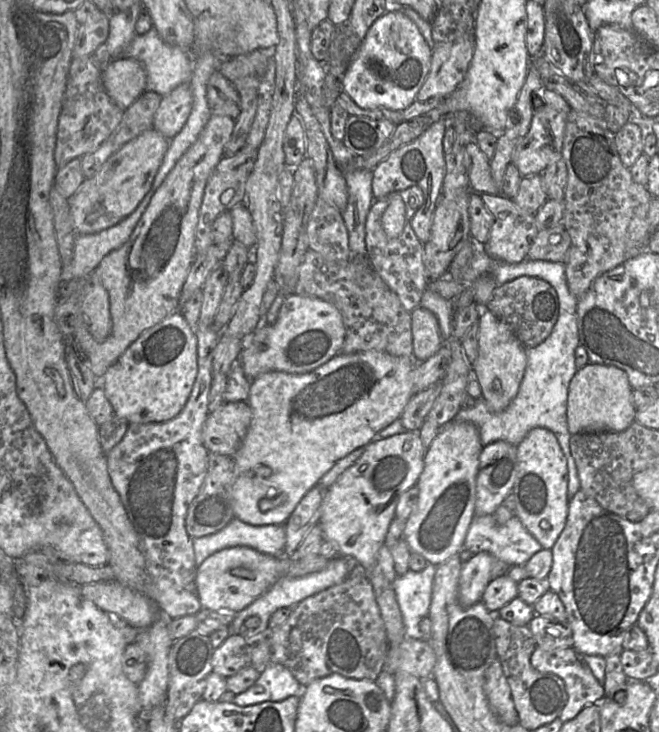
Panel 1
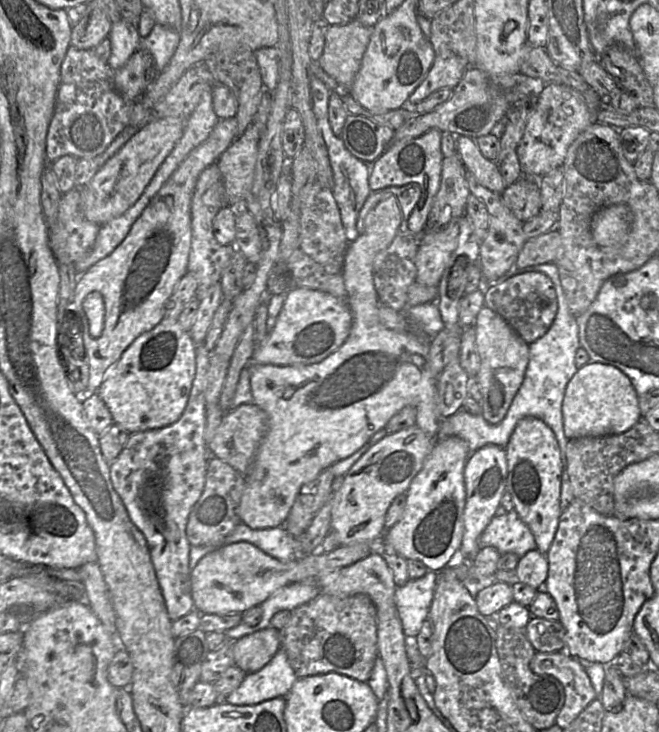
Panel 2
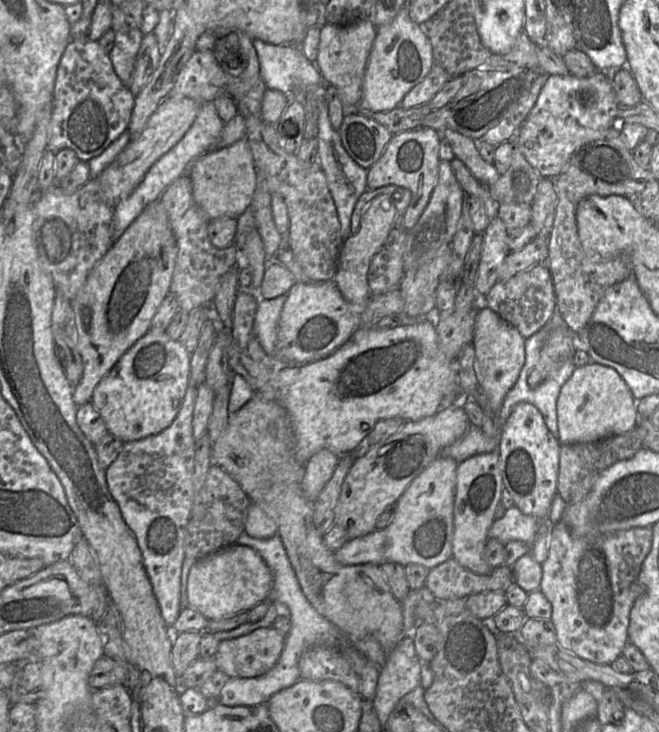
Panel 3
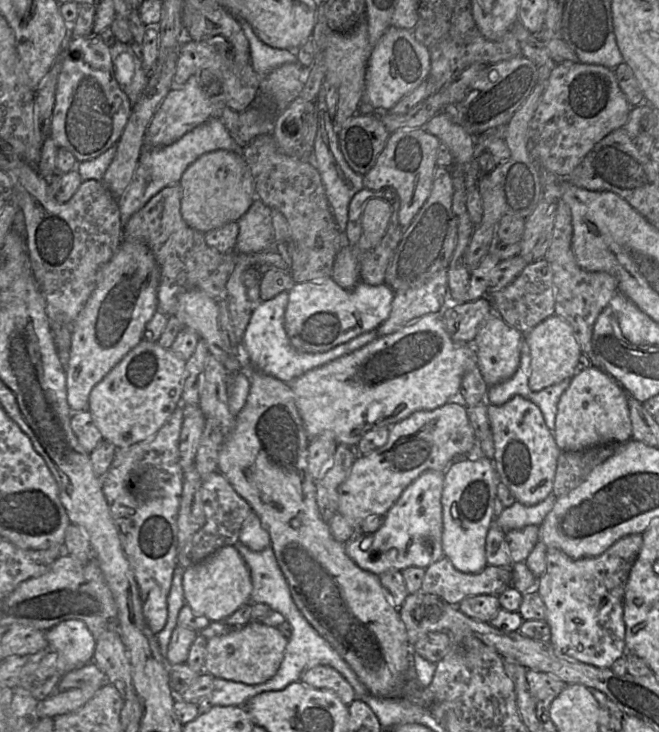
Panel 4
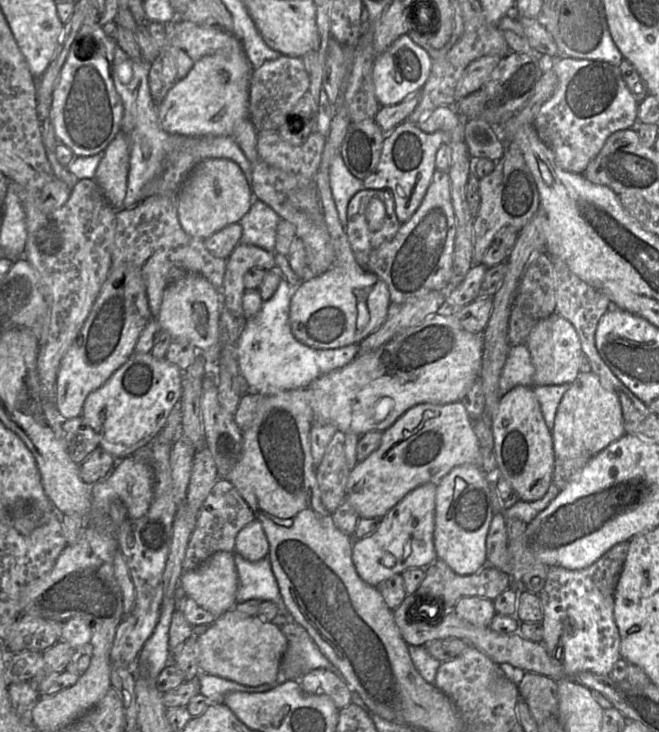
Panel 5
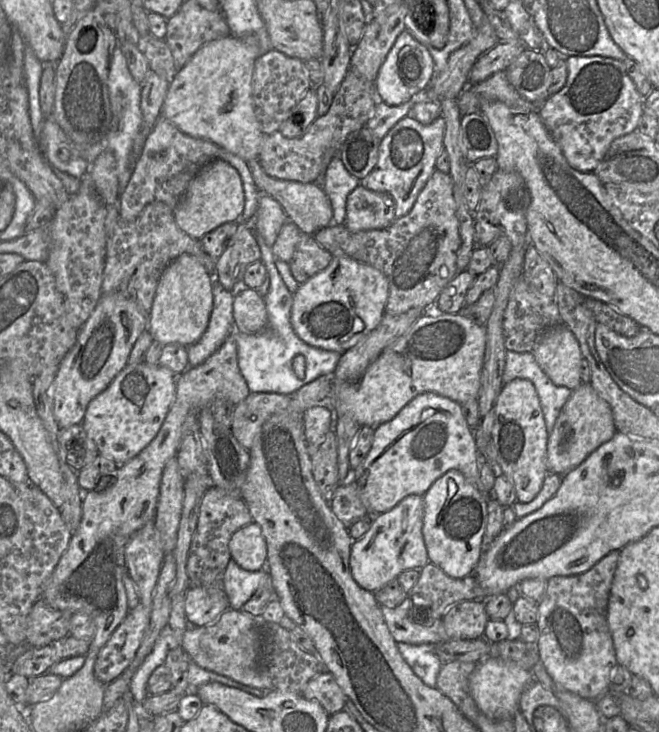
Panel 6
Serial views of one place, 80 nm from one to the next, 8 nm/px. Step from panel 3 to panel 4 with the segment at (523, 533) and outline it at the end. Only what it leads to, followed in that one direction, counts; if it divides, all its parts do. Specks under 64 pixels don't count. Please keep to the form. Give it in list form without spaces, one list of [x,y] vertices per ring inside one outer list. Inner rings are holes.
[[[551,493],[545,500],[532,506],[521,504],[516,500],[513,505],[506,507],[498,518],[494,519],[494,523],[505,533],[528,525],[539,526],[557,499],[554,493]]]

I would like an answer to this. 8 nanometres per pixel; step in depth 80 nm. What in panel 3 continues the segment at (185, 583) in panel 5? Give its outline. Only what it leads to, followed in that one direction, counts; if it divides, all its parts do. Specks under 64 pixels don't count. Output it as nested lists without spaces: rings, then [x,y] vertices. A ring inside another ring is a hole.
[[[235,543],[198,560],[191,567],[187,580],[187,603],[208,620],[221,619],[232,613],[249,611],[256,604],[268,601],[272,584],[272,573],[259,553]]]

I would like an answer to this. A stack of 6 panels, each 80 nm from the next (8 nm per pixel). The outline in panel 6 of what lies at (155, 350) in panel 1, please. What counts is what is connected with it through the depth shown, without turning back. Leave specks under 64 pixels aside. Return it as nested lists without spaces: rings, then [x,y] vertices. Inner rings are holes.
[[[127,364],[110,385],[90,401],[82,421],[99,455],[121,466],[143,451],[159,432],[174,402],[177,377],[158,364]]]

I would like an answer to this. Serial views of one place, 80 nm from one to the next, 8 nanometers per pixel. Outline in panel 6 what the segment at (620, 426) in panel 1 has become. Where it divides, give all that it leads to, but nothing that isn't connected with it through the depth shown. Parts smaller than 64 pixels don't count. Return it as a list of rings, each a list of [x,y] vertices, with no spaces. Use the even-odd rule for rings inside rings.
[[[590,383],[572,391],[555,422],[547,443],[549,473],[564,475],[579,466],[600,445],[609,441],[617,432],[610,405],[598,396]]]

